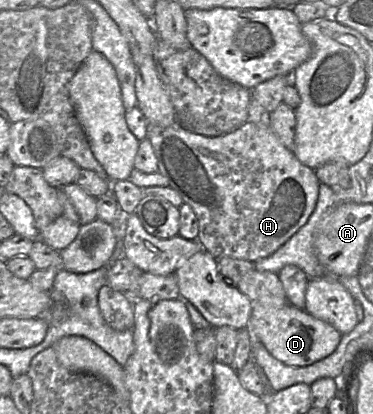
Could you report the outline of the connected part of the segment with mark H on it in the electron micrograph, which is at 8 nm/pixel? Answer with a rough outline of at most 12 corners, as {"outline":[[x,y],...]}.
{"outline":[[148,125],[157,171],[216,260],[255,262],[321,182],[271,127]]}

